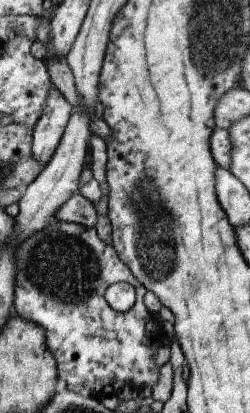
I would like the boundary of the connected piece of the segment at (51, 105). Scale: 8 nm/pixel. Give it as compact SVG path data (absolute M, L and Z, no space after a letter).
M52 85L50 93L44 101L42 115L33 127L32 157L40 165L45 166L56 151L72 112L72 105L68 103L60 89L57 89L56 85Z

